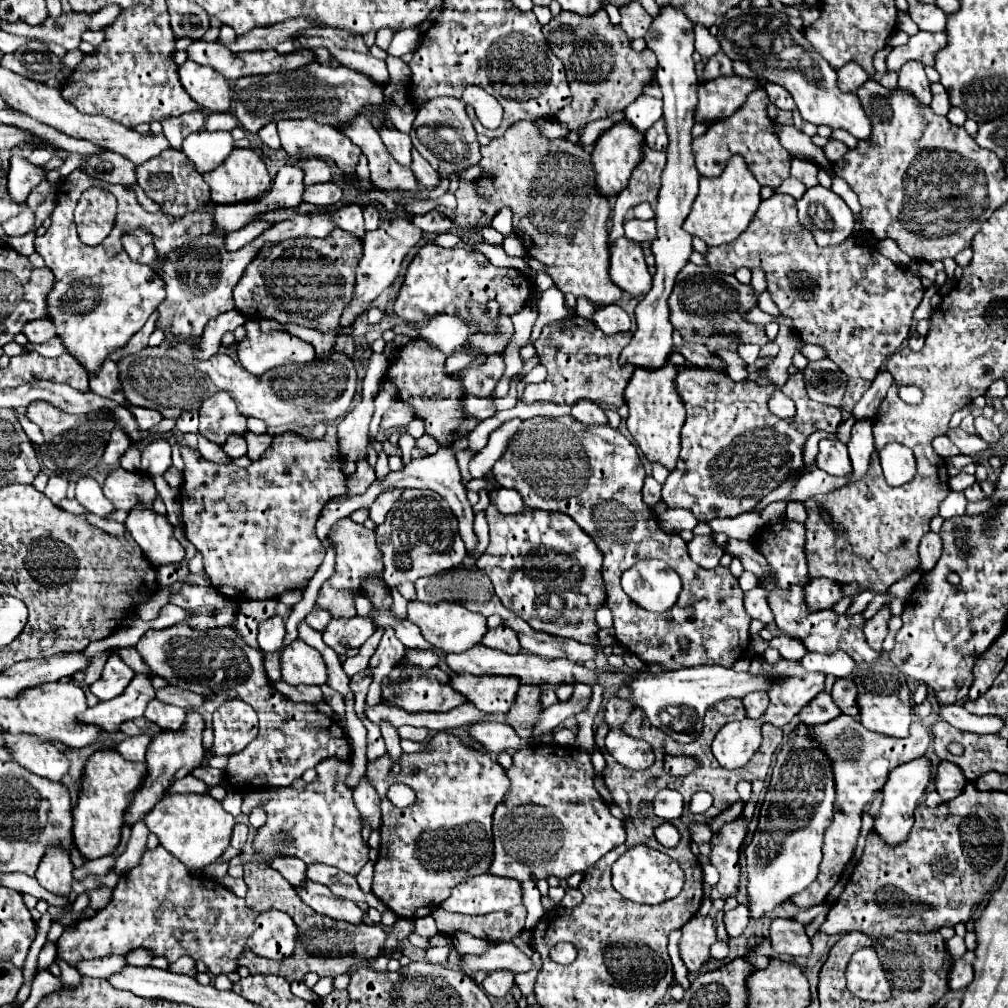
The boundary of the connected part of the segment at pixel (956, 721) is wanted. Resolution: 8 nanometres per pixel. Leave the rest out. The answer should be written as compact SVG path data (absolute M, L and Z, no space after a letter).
M941 705L937 709L937 715L943 717L947 723L961 731L971 733L995 733L999 727L1003 727L1003 721L997 717L977 717L965 711L963 705Z

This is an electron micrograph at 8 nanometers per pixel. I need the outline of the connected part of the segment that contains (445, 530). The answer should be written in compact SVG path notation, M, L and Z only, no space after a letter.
M407 489L395 501L383 525L377 527L377 547L383 553L385 571L383 581L397 595L397 585L405 581L417 581L425 575L437 575L441 571L455 569L463 563L467 551L459 537L457 519L447 507L445 499L427 489Z

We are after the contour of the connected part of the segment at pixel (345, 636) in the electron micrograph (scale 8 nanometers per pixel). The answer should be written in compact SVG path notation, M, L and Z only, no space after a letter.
M351 617L351 619L333 619L323 631L323 641L339 655L347 653L347 649L361 647L373 633L375 623L369 617Z

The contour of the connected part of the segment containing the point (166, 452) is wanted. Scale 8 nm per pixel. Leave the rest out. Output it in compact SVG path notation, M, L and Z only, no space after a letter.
M155 439L143 449L141 471L147 475L163 475L171 467L171 445L167 439Z

